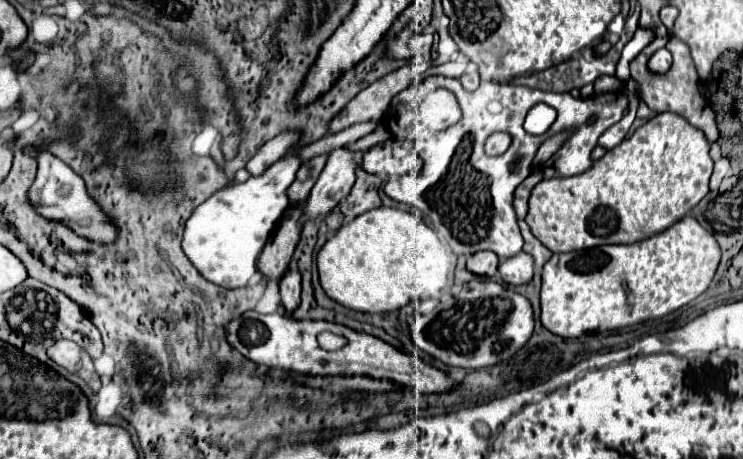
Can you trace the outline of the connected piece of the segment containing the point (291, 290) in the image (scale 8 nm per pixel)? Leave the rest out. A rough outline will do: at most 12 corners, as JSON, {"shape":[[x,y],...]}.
{"shape":[[288,269],[280,279],[286,311],[300,303],[300,271]]}

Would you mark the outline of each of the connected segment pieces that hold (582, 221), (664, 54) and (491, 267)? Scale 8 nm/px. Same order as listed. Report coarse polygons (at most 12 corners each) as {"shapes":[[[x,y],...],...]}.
{"shapes":[[[660,113],[524,221],[552,253],[636,243],[708,193],[710,141]],[[658,49],[650,59],[650,71],[666,73],[672,65],[670,51]],[[480,251],[468,257],[468,271],[494,277],[500,259]]]}

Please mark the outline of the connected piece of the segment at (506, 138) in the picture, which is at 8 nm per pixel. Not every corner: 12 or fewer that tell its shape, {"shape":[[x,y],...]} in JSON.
{"shape":[[508,133],[486,139],[488,155],[502,155],[512,143]]}

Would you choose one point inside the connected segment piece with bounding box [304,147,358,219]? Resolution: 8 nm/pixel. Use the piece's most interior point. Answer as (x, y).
(336, 180)

